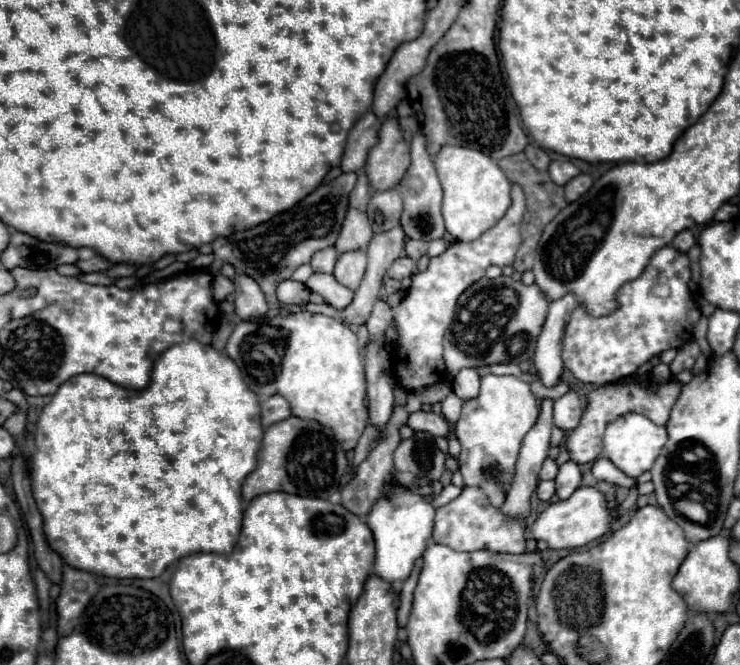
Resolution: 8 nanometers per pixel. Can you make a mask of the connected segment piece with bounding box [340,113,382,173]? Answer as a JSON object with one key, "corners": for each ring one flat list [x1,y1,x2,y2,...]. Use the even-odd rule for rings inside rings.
{"corners":[[368,113,352,127,352,131,348,135,346,151,342,155,342,165,340,165,340,169,344,173,358,171,364,167,370,147,378,141,380,125,382,125,382,121,376,119,374,113]]}

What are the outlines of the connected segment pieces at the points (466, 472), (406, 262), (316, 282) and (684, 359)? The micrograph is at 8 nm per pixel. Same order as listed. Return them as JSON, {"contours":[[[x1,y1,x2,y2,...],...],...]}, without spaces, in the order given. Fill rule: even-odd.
{"contours":[[[484,375,480,379,480,393,474,399,464,401,462,415,454,425,456,437,462,445,460,451,460,471,466,485,476,485,484,489,492,505,500,507,506,499,510,483,514,479,514,467,524,435,536,423,540,413,538,401,534,405,534,395,530,385,514,375]],[[400,257,400,259,396,259,396,261,390,265,388,277,400,281,400,279,404,279,404,277,414,275,416,271,418,271,418,265,416,265,414,259,410,259,410,257]],[[314,273,306,281,306,287,314,293,320,293,324,297,324,301,328,305,332,305,334,309,344,309,354,299,354,291,350,291,346,285,338,283,334,279,334,275,330,275,330,273]],[[690,341,690,343,686,343,684,347,680,347,680,349,678,349,678,355,676,355,674,361,670,363,672,375,678,375,678,373,684,371,684,369,692,369,692,365,694,365,694,361,696,361,698,355,700,355,700,347,698,347,696,341]]]}

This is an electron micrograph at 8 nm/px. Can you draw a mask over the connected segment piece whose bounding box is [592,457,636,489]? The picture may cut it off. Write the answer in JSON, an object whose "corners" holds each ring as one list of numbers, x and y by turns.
{"corners":[[602,457,602,459,596,459,594,465,592,465,592,475,598,479,598,481,608,481,608,483,614,483,614,485,620,485,624,489,630,489,632,485,636,485,634,479,626,477,610,459]]}

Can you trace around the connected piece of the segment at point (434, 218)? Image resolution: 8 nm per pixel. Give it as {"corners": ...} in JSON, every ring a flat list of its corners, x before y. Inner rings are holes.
{"corners":[[422,131,414,133,412,145,410,145,410,155,412,155,412,163,410,163,406,175,400,181,402,199,404,199,404,211,402,211,402,217,400,217,402,229,410,239,424,239,424,241,440,239,446,233,444,219,442,219,442,213,440,213,442,185,440,185,440,181,436,177,432,157,426,151,426,137,422,135]]}

